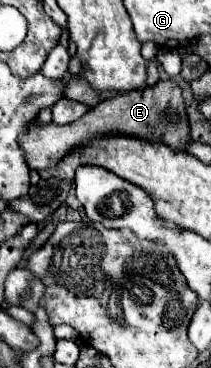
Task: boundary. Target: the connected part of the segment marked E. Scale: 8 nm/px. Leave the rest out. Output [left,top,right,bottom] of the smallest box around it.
[19,82,189,170]

